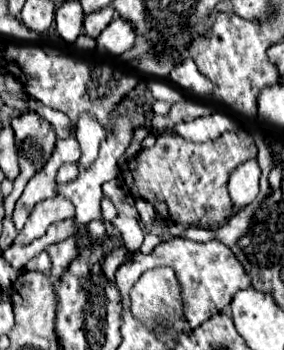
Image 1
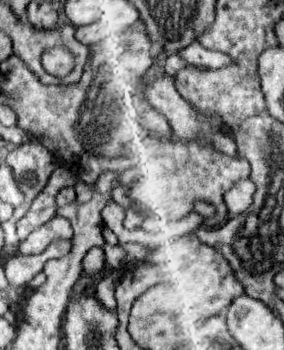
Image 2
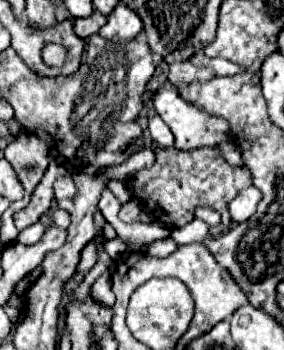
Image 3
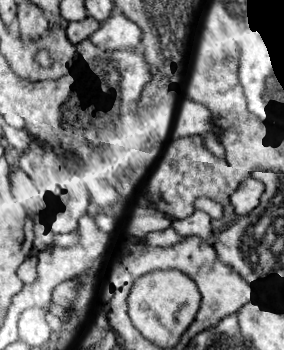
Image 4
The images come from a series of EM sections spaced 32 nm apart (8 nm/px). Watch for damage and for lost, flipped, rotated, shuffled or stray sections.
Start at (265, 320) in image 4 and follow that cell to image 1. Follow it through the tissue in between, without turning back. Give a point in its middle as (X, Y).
(267, 330)

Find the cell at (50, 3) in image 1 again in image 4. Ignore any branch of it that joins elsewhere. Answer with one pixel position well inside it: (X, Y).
(32, 24)

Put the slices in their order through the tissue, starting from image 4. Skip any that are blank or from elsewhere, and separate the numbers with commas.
4, 3, 2, 1

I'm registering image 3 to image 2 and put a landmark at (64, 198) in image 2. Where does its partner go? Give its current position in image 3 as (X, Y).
(61, 190)

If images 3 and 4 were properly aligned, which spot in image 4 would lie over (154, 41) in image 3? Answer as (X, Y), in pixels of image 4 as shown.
(156, 50)

